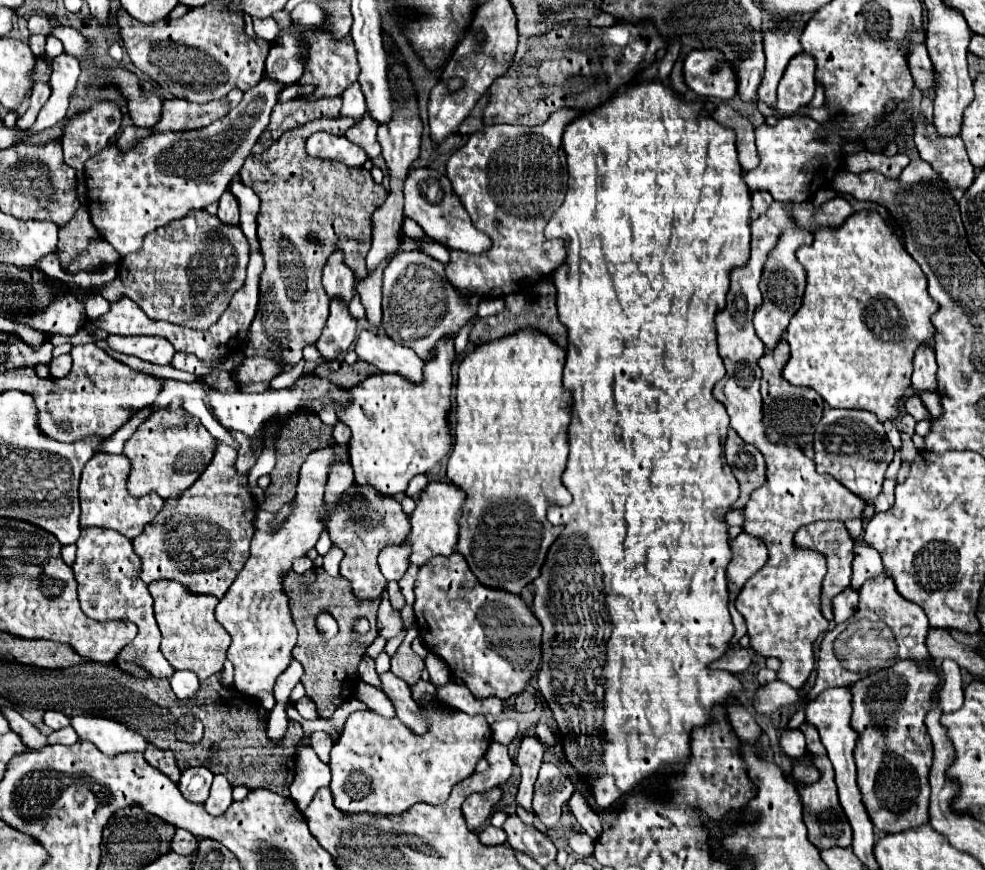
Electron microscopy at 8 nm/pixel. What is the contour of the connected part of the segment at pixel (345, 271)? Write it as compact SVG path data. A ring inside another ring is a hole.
M334 252L334 256L330 256L324 268L322 284L330 300L342 300L344 304L350 304L354 298L354 276L350 268L342 264L342 252Z

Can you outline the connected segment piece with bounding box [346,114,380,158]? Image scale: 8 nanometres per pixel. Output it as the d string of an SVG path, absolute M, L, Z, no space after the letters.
M364 114L364 118L360 122L354 124L354 128L350 128L346 132L346 138L354 144L358 144L360 148L364 148L368 152L370 158L376 158L380 154L380 144L376 140L376 130L378 126L374 126L374 120L368 120L370 116Z

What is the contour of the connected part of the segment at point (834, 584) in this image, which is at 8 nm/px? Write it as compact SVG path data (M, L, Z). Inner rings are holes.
M812 522L808 526L802 526L794 534L794 546L796 548L816 550L816 552L820 552L820 554L826 556L828 572L826 572L826 576L822 580L820 608L822 608L824 618L832 622L832 608L830 608L832 598L850 586L850 576L852 576L852 548L854 548L854 542L850 540L850 534L846 532L846 528L844 528L842 522Z

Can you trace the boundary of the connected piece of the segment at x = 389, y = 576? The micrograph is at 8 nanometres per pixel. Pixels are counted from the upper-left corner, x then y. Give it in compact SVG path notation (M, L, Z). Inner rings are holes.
M402 544L402 546L390 546L384 548L378 556L378 564L382 574L386 576L386 580L400 580L404 576L404 572L408 570L410 562L410 544Z

